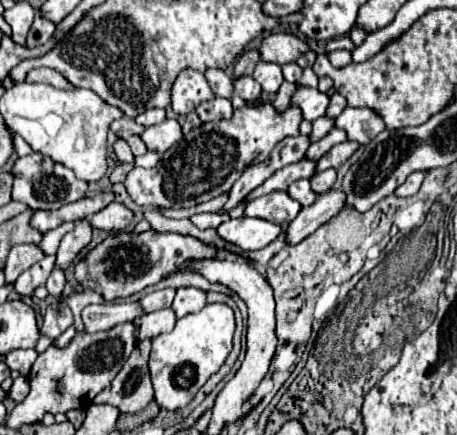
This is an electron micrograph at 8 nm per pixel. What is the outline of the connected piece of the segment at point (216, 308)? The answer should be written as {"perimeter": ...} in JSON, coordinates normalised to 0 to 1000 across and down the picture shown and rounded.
{"perimeter":[[[460,697],[442,715],[389,733],[372,766],[354,766],[333,779],[328,862],[337,885],[337,917],[354,940],[385,945],[411,931],[433,894],[481,848],[499,811],[508,807],[512,770],[512,715],[495,697]]]}

